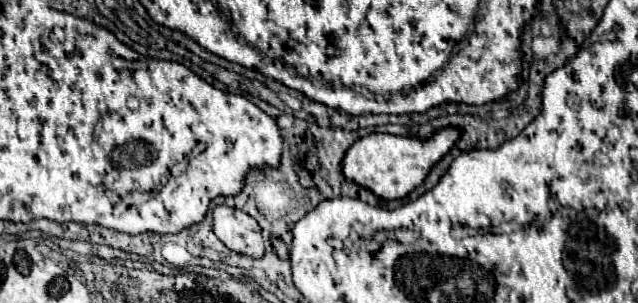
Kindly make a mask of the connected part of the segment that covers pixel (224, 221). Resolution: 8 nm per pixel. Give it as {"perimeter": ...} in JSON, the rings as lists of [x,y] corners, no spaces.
{"perimeter":[[[225,204],[217,206],[213,212],[213,232],[233,252],[253,258],[261,258],[265,252],[257,220],[243,210]]]}

